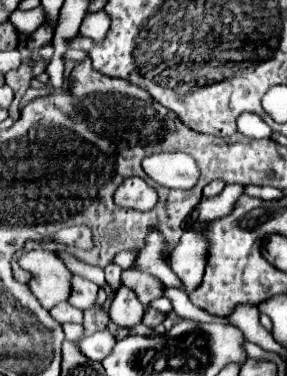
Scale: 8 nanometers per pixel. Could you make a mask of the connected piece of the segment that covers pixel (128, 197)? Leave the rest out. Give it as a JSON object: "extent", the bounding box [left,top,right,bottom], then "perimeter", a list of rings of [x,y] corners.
{"extent":[114,176,158,212],"perimeter":[[[132,176],[126,178],[114,192],[114,202],[124,208],[136,208],[140,212],[148,212],[156,206],[158,194],[152,186],[142,178]]]}

